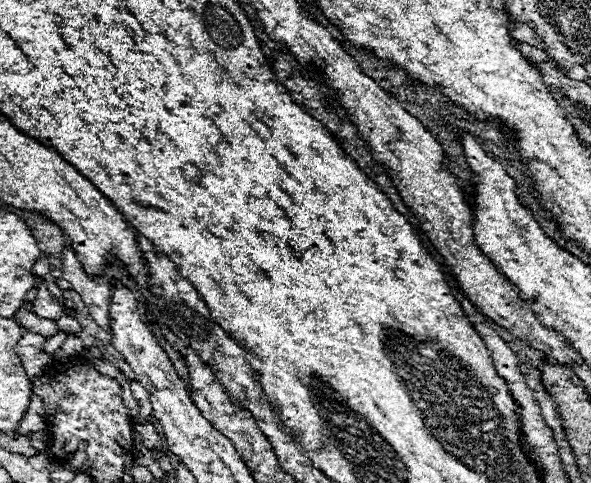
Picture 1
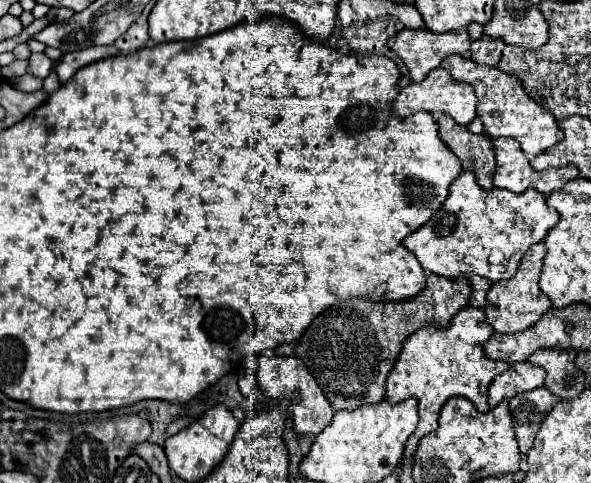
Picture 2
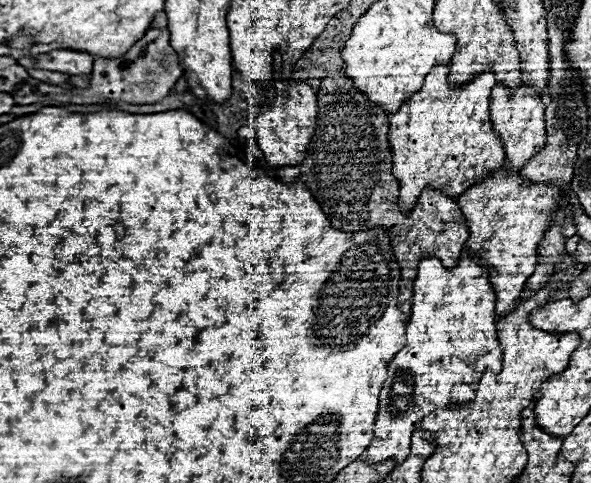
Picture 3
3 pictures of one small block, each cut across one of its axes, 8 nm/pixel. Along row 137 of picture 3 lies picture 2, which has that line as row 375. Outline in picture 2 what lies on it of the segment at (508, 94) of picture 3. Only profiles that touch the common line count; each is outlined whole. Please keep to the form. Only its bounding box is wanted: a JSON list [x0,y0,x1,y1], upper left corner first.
[488,362,546,408]

